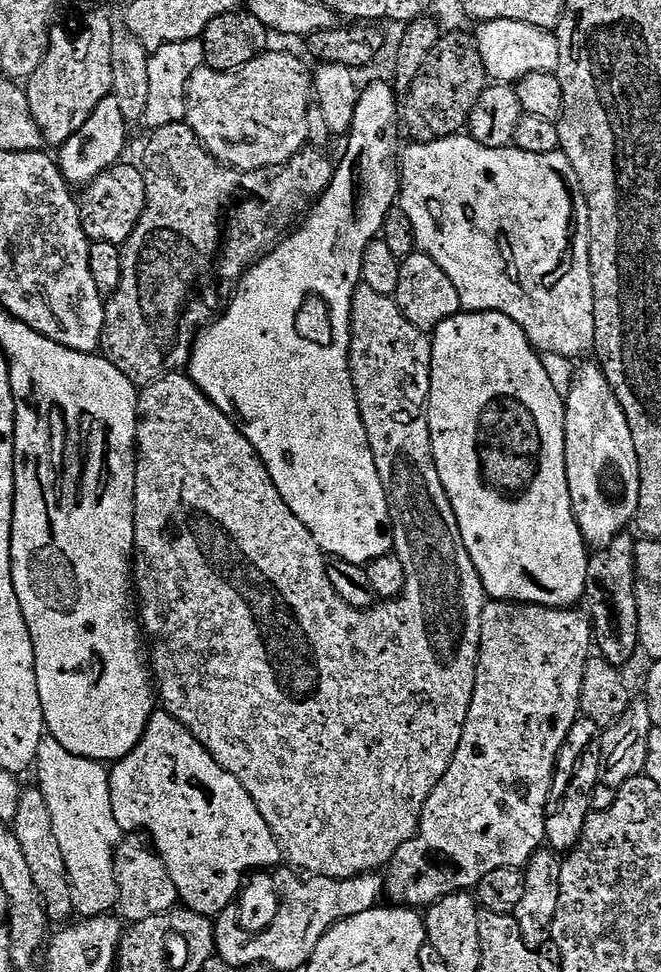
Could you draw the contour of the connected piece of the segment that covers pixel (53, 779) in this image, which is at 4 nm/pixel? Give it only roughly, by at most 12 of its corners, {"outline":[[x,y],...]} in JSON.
{"outline":[[47,738],[36,780],[71,891],[114,872],[108,772]]}

